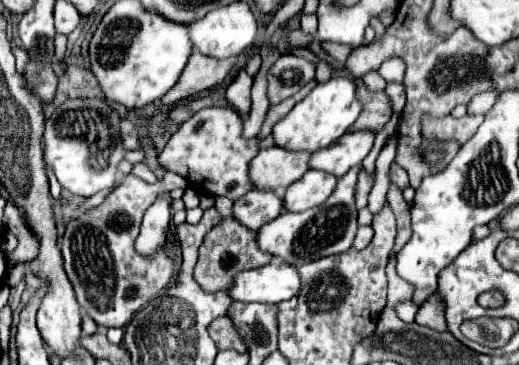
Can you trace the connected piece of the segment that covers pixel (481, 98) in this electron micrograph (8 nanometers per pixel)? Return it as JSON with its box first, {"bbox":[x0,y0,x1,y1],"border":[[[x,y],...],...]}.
{"bbox":[469,88,497,114],"border":[[[491,88],[491,90],[485,90],[485,92],[479,92],[473,96],[473,100],[469,102],[469,114],[485,114],[491,110],[491,106],[495,104],[497,100],[497,92]]]}

